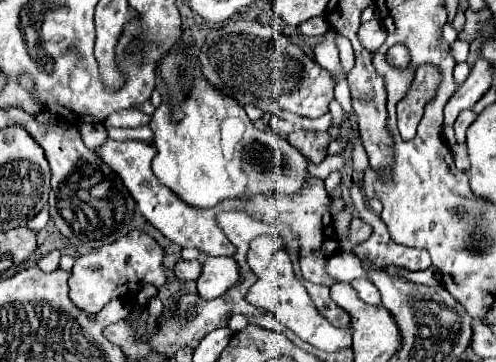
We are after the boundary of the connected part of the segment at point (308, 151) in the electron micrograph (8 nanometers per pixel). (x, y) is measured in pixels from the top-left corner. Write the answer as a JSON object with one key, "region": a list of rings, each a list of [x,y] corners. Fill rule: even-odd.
{"region":[[[291,132],[287,134],[287,142],[291,142],[291,146],[295,146],[311,162],[319,164],[327,156],[329,134],[327,132]]]}

